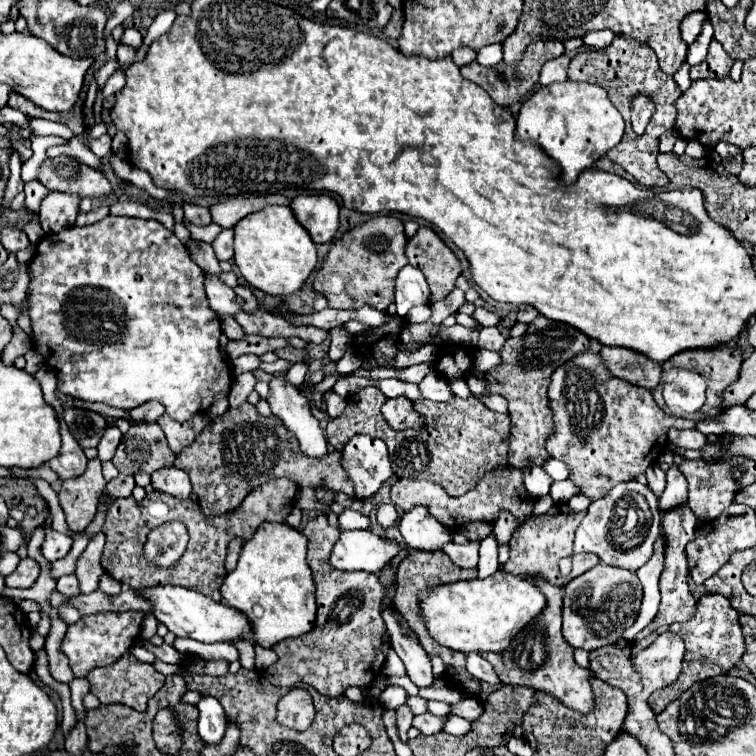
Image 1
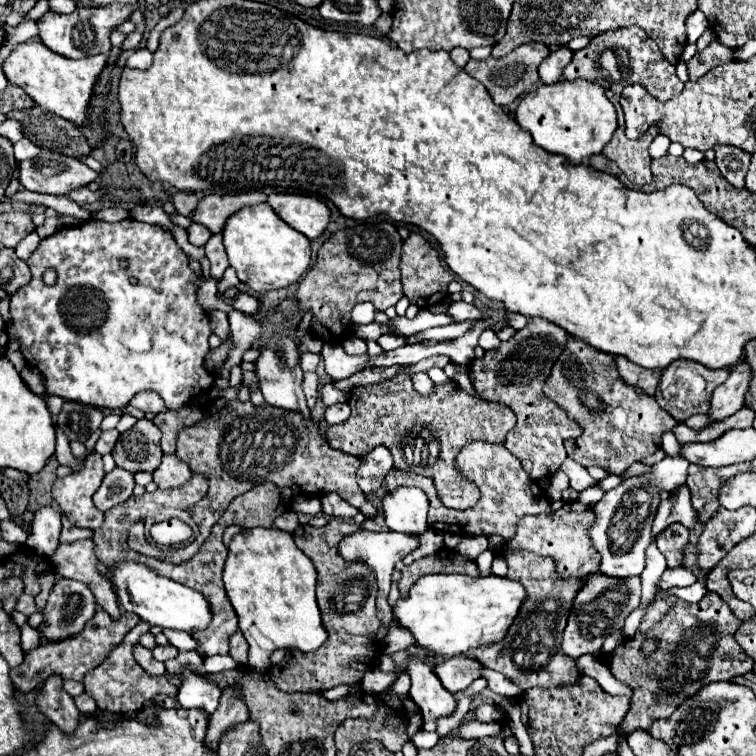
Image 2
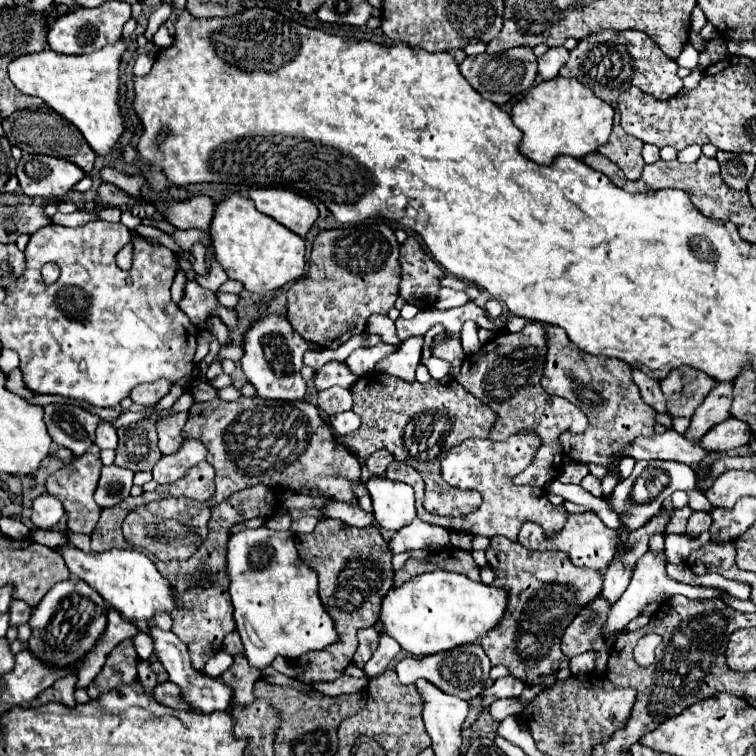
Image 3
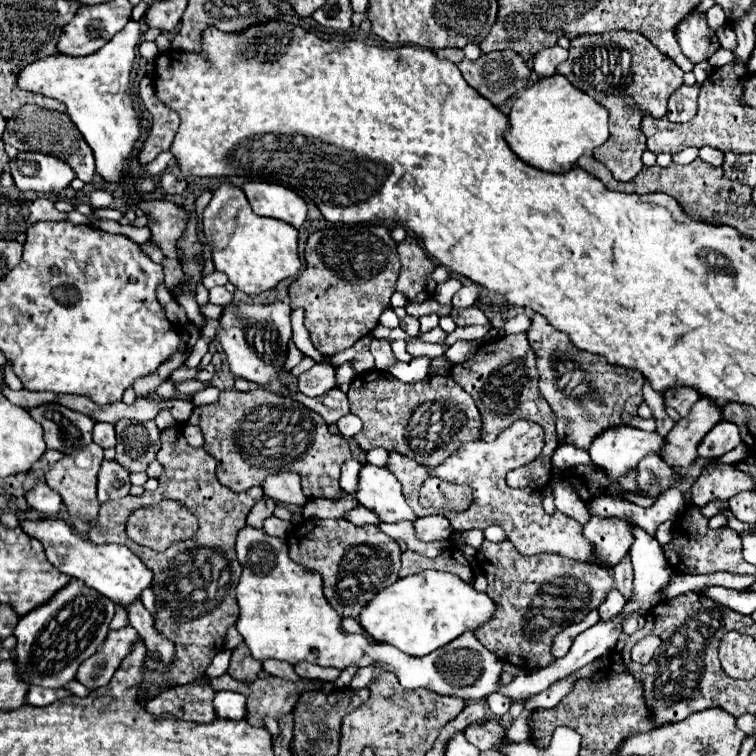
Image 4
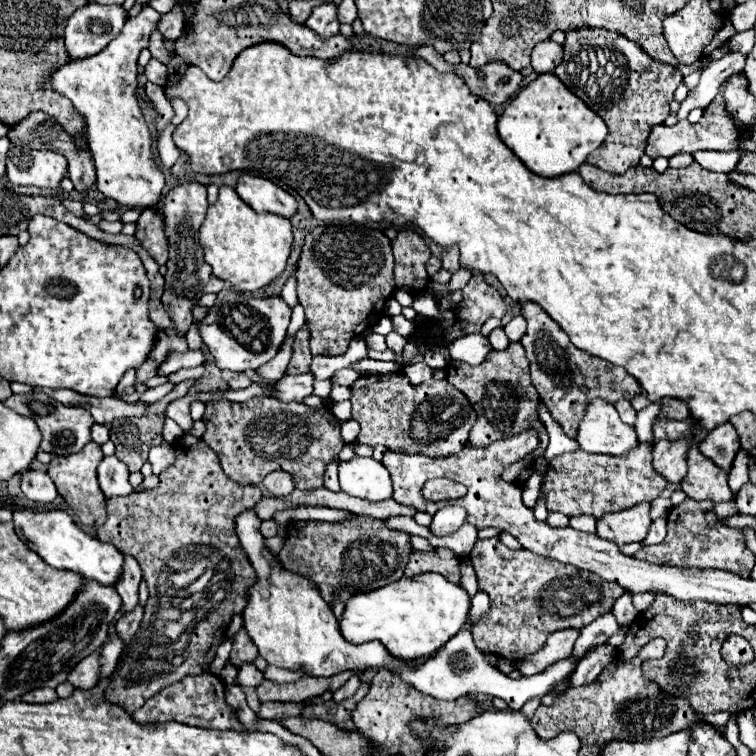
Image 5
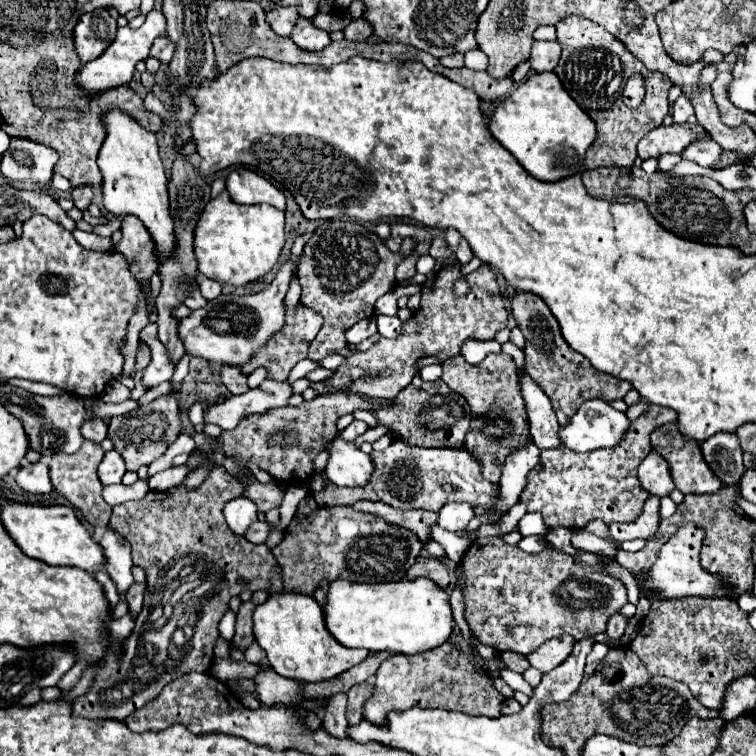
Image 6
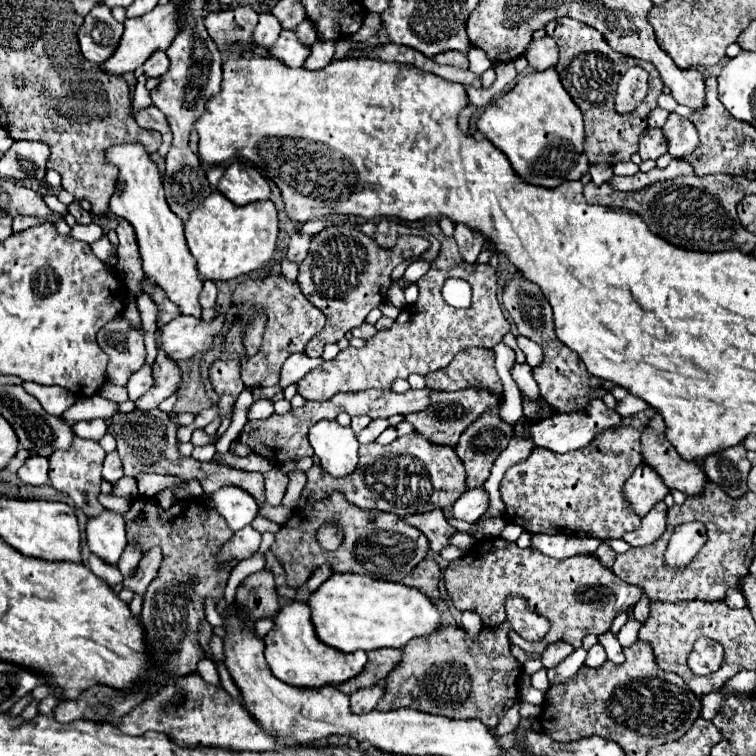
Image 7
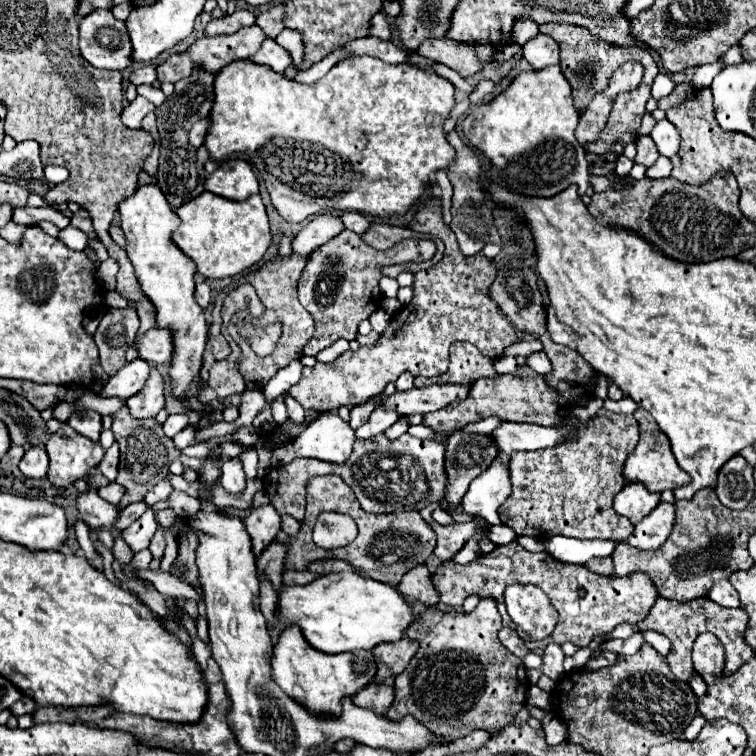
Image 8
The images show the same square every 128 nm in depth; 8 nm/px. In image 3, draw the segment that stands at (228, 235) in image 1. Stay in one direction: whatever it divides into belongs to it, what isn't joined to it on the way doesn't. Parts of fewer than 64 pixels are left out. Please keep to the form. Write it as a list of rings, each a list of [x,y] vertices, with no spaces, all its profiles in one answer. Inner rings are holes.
[[[210,240],[210,244],[208,244],[208,254],[210,254],[210,274],[208,274],[206,278],[196,278],[196,282],[198,282],[200,286],[216,292],[218,286],[228,280],[228,274],[224,272],[224,268],[222,268],[222,266],[218,264],[218,260],[216,260],[216,252],[214,252],[214,242],[212,242],[212,240]]]

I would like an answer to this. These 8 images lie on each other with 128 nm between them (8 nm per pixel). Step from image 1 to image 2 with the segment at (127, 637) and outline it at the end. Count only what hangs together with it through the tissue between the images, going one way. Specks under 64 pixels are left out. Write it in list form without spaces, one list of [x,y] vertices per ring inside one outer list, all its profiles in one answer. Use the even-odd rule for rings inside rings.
[[[96,612],[82,632],[68,636],[64,640],[58,640],[58,642],[46,642],[44,646],[40,644],[32,652],[28,652],[24,662],[18,668],[10,670],[12,684],[16,686],[16,690],[28,692],[28,690],[34,690],[38,682],[46,680],[52,672],[60,672],[60,676],[64,676],[66,680],[82,680],[86,672],[90,672],[92,668],[96,668],[100,662],[108,658],[108,654],[124,640],[124,636],[136,626],[138,620],[140,618],[132,612],[122,612],[118,620],[112,620],[108,612]]]

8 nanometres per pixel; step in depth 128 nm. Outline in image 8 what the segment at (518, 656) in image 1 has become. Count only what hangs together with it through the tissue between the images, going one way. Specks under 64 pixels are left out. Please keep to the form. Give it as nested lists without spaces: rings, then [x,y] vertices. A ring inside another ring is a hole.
[[[510,542],[506,546],[496,546],[490,554],[480,554],[470,564],[456,564],[456,562],[444,562],[440,568],[432,574],[432,582],[440,592],[440,600],[448,606],[462,606],[462,602],[476,594],[480,598],[494,598],[498,612],[504,620],[506,628],[518,630],[504,608],[504,588],[510,584],[534,584],[542,588],[542,592],[550,598],[550,604],[558,610],[558,624],[554,632],[540,642],[530,640],[524,632],[520,638],[524,640],[526,648],[538,650],[546,648],[548,642],[564,644],[572,642],[576,646],[588,646],[596,634],[610,632],[622,622],[640,622],[652,608],[656,600],[656,586],[652,586],[652,580],[644,572],[634,572],[632,576],[598,576],[596,572],[590,572],[582,564],[564,564],[548,556],[548,552],[528,552],[518,542]]]

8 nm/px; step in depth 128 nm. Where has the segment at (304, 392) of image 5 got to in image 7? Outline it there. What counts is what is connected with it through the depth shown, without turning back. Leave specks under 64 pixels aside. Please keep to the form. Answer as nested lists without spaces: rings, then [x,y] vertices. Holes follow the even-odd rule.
[[[256,398],[254,404],[248,408],[248,420],[264,420],[274,412],[272,398]],[[218,406],[206,408],[202,410],[196,420],[190,426],[182,426],[178,432],[178,424],[170,418],[170,414],[162,412],[162,410],[134,410],[130,414],[116,414],[112,418],[112,434],[118,442],[118,454],[122,458],[124,464],[124,474],[126,476],[136,476],[140,472],[154,473],[154,474],[176,474],[182,480],[192,480],[198,478],[202,482],[202,488],[206,494],[214,494],[224,486],[238,486],[244,488],[260,506],[266,502],[266,492],[264,492],[264,477],[260,472],[246,472],[238,469],[233,469],[222,463],[200,462],[192,457],[182,456],[178,450],[178,440],[180,442],[190,442],[190,436],[196,428],[206,428],[212,420],[220,418],[220,420],[232,420],[234,412],[226,412],[222,414]],[[178,432],[178,438],[176,438]],[[157,460],[157,461],[156,461]]]

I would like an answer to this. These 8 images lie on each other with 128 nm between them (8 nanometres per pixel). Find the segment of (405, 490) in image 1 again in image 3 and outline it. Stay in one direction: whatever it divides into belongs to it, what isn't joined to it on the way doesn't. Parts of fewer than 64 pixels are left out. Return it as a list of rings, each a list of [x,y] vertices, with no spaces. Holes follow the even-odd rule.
[[[520,432],[520,436],[512,436],[504,442],[492,442],[492,440],[464,440],[462,444],[454,446],[442,462],[446,462],[448,458],[452,460],[452,466],[448,470],[448,466],[444,466],[446,470],[442,472],[444,480],[450,486],[458,486],[458,488],[476,488],[484,498],[484,502],[478,506],[478,510],[470,512],[468,516],[434,516],[424,508],[424,480],[420,476],[420,472],[408,464],[402,462],[392,462],[386,470],[386,478],[388,480],[400,480],[410,484],[416,490],[416,510],[418,510],[418,518],[434,524],[434,526],[442,526],[446,530],[462,530],[474,536],[486,536],[486,538],[494,538],[494,536],[506,536],[508,540],[516,540],[518,536],[518,528],[524,520],[536,522],[544,528],[546,536],[552,536],[554,532],[558,532],[564,526],[566,520],[566,510],[562,506],[554,506],[550,504],[546,492],[542,488],[536,486],[516,486],[512,480],[516,474],[520,474],[534,458],[536,448],[540,446],[538,436],[530,434],[530,432]]]

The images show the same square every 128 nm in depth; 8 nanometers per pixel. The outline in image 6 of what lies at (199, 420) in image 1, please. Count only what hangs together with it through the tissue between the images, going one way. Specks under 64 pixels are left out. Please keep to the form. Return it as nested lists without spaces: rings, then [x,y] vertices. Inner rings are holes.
[[[214,464],[202,486],[194,490],[188,490],[182,482],[164,492],[148,492],[138,502],[124,502],[112,508],[112,518],[108,528],[118,532],[130,542],[134,564],[144,568],[148,576],[148,586],[144,592],[144,608],[136,618],[136,626],[132,634],[124,640],[120,652],[106,656],[94,688],[88,694],[76,698],[72,706],[74,716],[126,720],[140,706],[156,698],[156,694],[160,694],[160,690],[166,684],[180,678],[182,674],[208,672],[214,662],[214,644],[220,636],[218,622],[230,610],[230,600],[246,590],[256,592],[268,588],[270,592],[276,592],[282,588],[282,578],[274,572],[276,558],[272,556],[270,548],[266,544],[252,544],[246,538],[236,536],[228,528],[226,518],[222,514],[224,504],[228,500],[244,496],[246,488],[248,486],[242,484],[232,474],[228,474],[224,466]],[[146,640],[156,648],[158,654],[146,654]],[[170,646],[176,646],[178,654],[166,654]]]

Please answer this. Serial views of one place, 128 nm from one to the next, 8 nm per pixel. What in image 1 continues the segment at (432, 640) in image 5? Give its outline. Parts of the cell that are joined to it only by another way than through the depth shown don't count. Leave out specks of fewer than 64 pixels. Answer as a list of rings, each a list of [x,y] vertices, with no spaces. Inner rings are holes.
[[[498,570],[484,580],[476,578],[456,584],[444,584],[440,588],[422,592],[420,608],[428,632],[440,646],[462,650],[466,654],[504,652],[516,638],[516,634],[544,612],[546,598],[532,580]]]

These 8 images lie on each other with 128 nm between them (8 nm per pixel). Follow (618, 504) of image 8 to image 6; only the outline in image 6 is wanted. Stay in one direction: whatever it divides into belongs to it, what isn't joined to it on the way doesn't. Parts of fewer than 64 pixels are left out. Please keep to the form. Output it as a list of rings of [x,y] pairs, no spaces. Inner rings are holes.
[[[654,450],[640,464],[638,476],[640,476],[642,488],[648,490],[652,496],[660,496],[662,498],[662,496],[668,496],[674,490],[670,464]]]

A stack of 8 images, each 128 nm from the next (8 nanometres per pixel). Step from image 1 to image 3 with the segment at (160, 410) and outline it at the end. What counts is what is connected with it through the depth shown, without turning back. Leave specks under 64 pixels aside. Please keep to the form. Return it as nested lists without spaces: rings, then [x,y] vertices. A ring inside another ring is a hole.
[[[156,380],[152,384],[140,384],[132,390],[130,398],[134,404],[140,404],[140,406],[154,406],[160,398],[164,398],[170,390],[170,382],[168,380]]]

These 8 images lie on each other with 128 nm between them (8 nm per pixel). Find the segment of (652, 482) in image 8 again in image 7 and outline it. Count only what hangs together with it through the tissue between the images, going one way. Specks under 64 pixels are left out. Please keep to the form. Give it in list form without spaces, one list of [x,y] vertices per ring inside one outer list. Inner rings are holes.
[[[654,416],[642,432],[642,456],[644,464],[650,464],[668,484],[670,490],[696,496],[708,484],[708,478],[700,464],[684,460],[676,448],[666,440],[666,424],[662,416]]]

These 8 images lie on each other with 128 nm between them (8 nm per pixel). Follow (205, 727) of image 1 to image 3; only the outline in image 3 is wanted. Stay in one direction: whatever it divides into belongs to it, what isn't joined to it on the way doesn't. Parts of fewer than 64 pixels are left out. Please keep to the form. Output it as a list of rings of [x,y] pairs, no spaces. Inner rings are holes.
[[[150,620],[148,624],[152,626],[150,636],[154,638],[154,652],[158,654],[160,662],[162,662],[164,668],[168,670],[170,680],[180,688],[182,700],[184,700],[190,708],[194,708],[194,710],[198,710],[198,712],[228,710],[228,704],[230,704],[230,698],[232,698],[232,688],[228,688],[220,678],[210,678],[210,676],[206,676],[204,672],[196,670],[196,668],[192,666],[192,662],[190,662],[186,644],[184,644],[174,632],[164,632],[164,630],[160,630],[160,628],[154,624],[154,620]]]

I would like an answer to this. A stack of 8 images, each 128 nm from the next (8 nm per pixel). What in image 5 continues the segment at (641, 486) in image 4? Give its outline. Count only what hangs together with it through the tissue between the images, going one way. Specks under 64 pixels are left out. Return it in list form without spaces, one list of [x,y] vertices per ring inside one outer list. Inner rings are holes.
[[[652,402],[648,408],[644,408],[642,412],[638,412],[636,434],[638,434],[638,440],[642,444],[650,444],[654,440],[654,436],[652,436],[652,422],[658,416],[660,416],[660,402]]]

